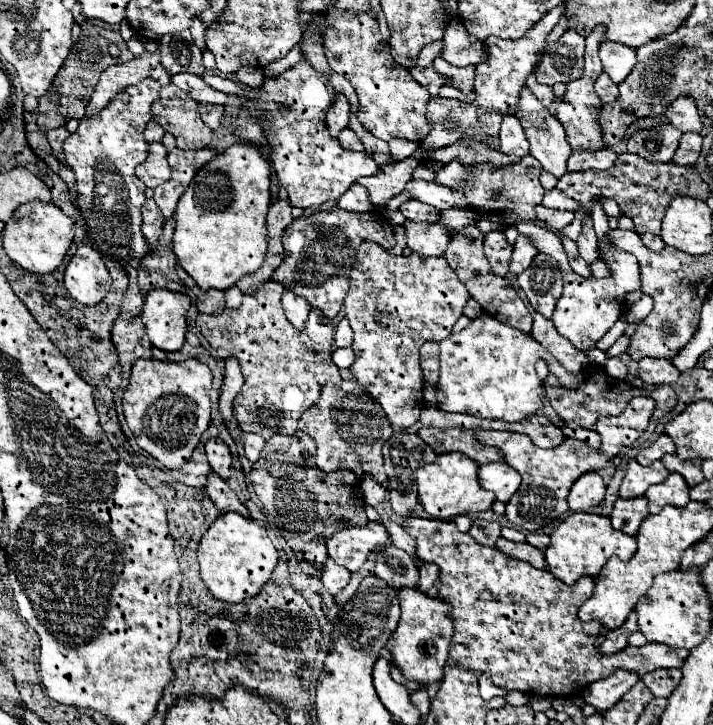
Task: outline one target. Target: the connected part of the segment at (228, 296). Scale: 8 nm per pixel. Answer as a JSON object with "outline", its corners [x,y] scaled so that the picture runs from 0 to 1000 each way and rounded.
{"outline":[[[324,394],[321,400],[316,400],[316,419],[318,425],[335,425],[338,422],[338,400],[332,394]]]}

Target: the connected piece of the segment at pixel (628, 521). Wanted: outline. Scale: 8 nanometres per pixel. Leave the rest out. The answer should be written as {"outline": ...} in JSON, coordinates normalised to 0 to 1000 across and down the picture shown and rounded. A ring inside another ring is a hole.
{"outline":[[[896,684],[888,690],[874,690],[865,687],[865,692],[860,695],[860,706],[857,706],[857,723],[868,731],[874,731],[877,737],[893,737],[899,720],[910,712],[910,701],[907,701],[907,687]]]}

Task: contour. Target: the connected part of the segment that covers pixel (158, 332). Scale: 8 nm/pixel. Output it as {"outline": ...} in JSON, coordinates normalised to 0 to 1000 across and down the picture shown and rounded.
{"outline":[[[212,400],[203,408],[201,447],[215,477],[245,486],[259,474],[262,458],[262,428],[268,425],[268,411],[262,406],[240,400]]]}

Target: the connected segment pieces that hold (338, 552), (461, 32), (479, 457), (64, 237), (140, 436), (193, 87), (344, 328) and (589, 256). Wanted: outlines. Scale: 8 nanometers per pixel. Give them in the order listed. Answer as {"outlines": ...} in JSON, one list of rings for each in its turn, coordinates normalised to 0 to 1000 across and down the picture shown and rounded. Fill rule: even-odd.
{"outlines":[[[[518,720],[515,726],[495,726],[467,737],[459,745],[459,759],[475,781],[484,781],[489,789],[501,789],[523,759],[546,750],[548,739],[540,726],[532,720]]],[[[633,28],[624,39],[619,80],[624,80],[635,91],[658,91],[677,83],[677,58],[666,50],[655,47],[649,30]]],[[[590,590],[585,596],[613,626],[621,623],[647,623],[666,634],[669,640],[683,640],[683,637],[697,637],[705,634],[705,626],[694,621],[691,615],[677,615],[669,604],[666,596],[661,593],[616,593],[616,590]]],[[[35,279],[21,290],[4,314],[4,342],[10,353],[29,370],[49,378],[69,378],[86,364],[102,334],[100,309],[102,303],[91,298],[88,290],[74,279]]],[[[265,494],[257,499],[192,497],[173,543],[173,571],[192,612],[231,646],[254,646],[296,585],[296,513],[290,502]]],[[[245,102],[240,105],[240,113],[259,124],[268,135],[273,135],[279,143],[318,143],[321,132],[316,127],[307,127],[285,113],[282,105],[273,102]]],[[[478,439],[478,441],[473,444],[470,455],[473,455],[473,458],[470,458],[470,477],[475,477],[475,480],[492,477],[492,472],[495,472],[495,455],[492,455],[487,439]]],[[[820,301],[818,303],[818,317],[809,328],[809,339],[812,339],[812,350],[815,356],[829,364],[840,356],[840,345],[837,345],[837,326],[835,326],[835,317],[832,317],[832,309],[829,309],[829,301]]]]}

